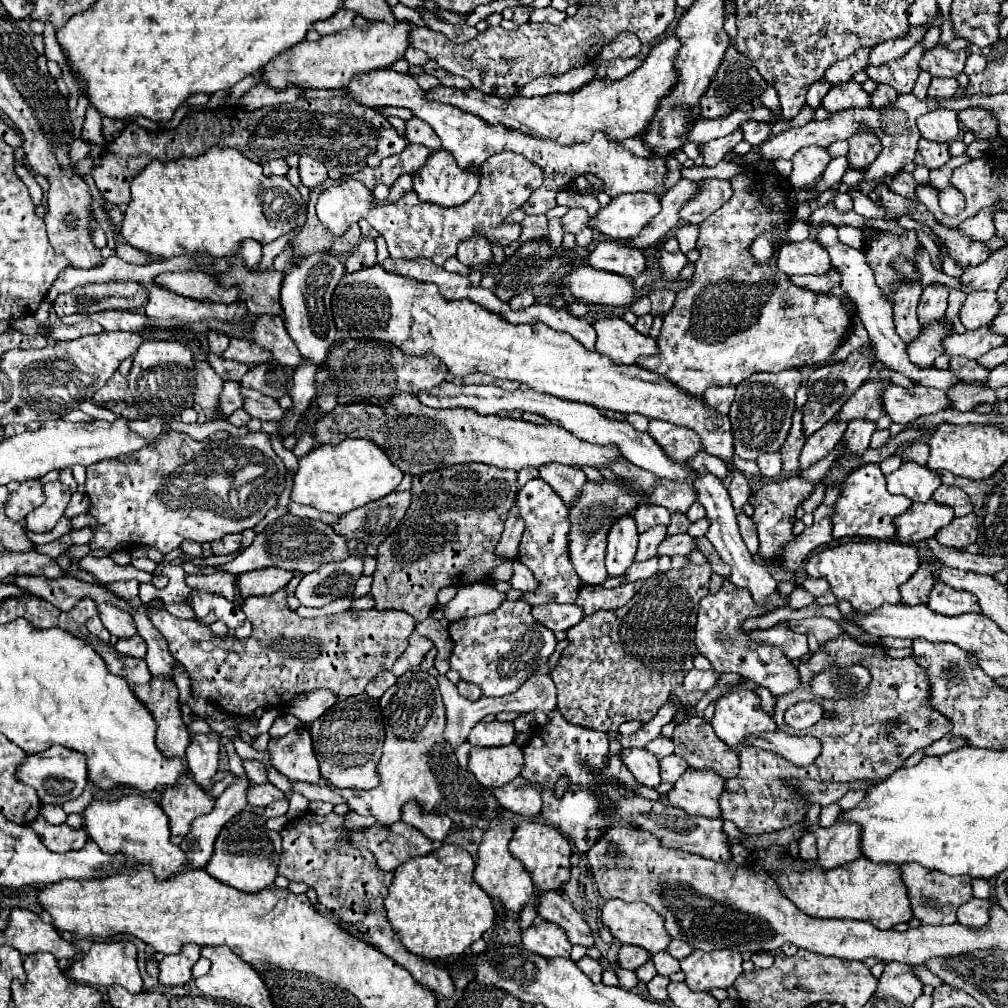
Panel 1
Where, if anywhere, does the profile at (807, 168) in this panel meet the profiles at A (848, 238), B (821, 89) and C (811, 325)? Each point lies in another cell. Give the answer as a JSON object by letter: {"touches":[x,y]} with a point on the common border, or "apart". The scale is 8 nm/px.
{"A":"apart","B":"apart","C":{"touches":[791,185]}}

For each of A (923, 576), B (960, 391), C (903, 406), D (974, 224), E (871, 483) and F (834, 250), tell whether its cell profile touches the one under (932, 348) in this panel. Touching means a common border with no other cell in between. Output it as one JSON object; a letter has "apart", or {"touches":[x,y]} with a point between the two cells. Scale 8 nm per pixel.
{"A":"apart","B":"apart","C":"apart","D":"apart","E":"apart","F":{"touches":[913,362]}}

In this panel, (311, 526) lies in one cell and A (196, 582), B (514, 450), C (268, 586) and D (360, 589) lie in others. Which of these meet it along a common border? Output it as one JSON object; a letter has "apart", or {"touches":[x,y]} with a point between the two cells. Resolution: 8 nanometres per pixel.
{"A":{"touches":[229,573]},"B":"apart","C":{"touches":[266,567]},"D":"apart"}

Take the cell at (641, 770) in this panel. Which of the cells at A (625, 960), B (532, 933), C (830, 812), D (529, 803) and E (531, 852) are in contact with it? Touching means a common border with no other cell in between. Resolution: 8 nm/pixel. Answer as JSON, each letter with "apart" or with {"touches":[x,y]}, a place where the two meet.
{"A":"apart","B":"apart","C":"apart","D":"apart","E":"apart"}

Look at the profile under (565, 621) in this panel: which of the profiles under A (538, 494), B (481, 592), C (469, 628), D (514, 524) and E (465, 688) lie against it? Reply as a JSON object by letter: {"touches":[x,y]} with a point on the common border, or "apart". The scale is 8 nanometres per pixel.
{"A":{"touches":[553,602]},"B":"apart","C":{"touches":[539,622]},"D":"apart","E":"apart"}

